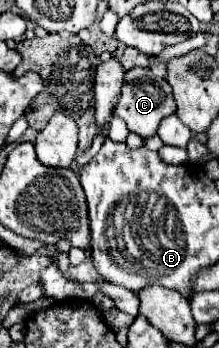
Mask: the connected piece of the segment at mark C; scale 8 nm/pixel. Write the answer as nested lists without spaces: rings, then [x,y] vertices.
[[[132,68],[124,76],[124,86],[120,92],[120,100],[114,106],[114,114],[120,116],[130,132],[140,134],[142,138],[148,138],[156,134],[156,128],[164,116],[170,116],[176,112],[176,102],[172,98],[170,86],[166,84],[164,78],[154,76],[148,68]]]

